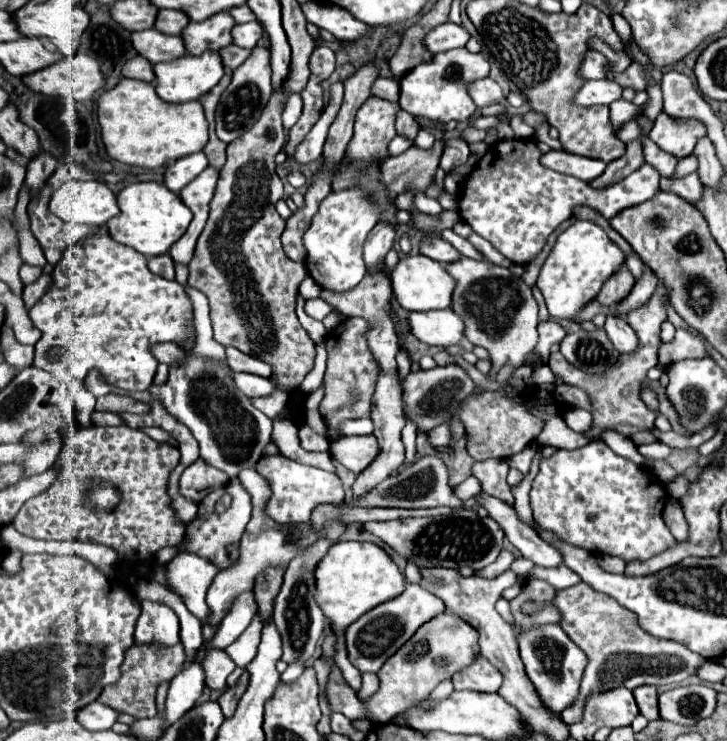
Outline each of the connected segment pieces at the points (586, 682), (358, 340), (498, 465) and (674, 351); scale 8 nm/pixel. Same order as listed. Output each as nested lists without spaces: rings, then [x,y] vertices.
[[[586,582],[558,590],[552,602],[562,612],[562,622],[560,622],[562,630],[590,658],[584,670],[578,698],[570,708],[562,712],[562,720],[566,724],[582,720],[582,702],[590,694],[600,694],[602,690],[614,690],[616,686],[636,688],[644,684],[654,684],[654,686],[680,684],[688,676],[696,674],[696,668],[704,662],[704,658],[698,658],[698,654],[690,652],[682,644],[676,644],[672,640],[660,640],[644,632],[638,624],[638,618],[630,610],[614,602],[614,598],[610,598],[608,594],[596,592]]]
[[[348,318],[342,324],[338,324],[330,334],[326,334],[326,348],[328,348],[328,368],[324,376],[326,394],[318,410],[326,424],[330,442],[334,442],[334,438],[340,438],[338,430],[344,420],[370,418],[372,394],[376,390],[380,366],[376,358],[370,354],[370,348],[366,346],[366,330],[370,330],[368,322],[362,322],[362,318]]]
[[[486,460],[472,464],[472,476],[478,478],[482,490],[490,492],[492,496],[514,504],[514,496],[510,492],[510,486],[506,484],[506,474],[509,472],[509,465],[502,460]]]
[[[676,330],[676,336],[672,342],[662,344],[658,350],[658,364],[656,368],[660,368],[662,372],[666,372],[666,368],[678,360],[686,360],[686,358],[704,358],[708,356],[704,350],[704,340],[692,336],[686,330]]]

